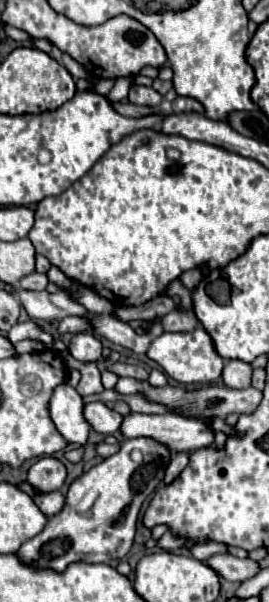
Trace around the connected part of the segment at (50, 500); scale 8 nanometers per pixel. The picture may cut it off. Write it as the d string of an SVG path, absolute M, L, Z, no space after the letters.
M20 482L18 488L20 488L22 492L26 492L26 494L34 500L34 504L36 504L48 518L54 516L56 512L60 512L62 506L64 506L64 496L62 496L60 492L36 492L36 488L30 486L28 482Z

